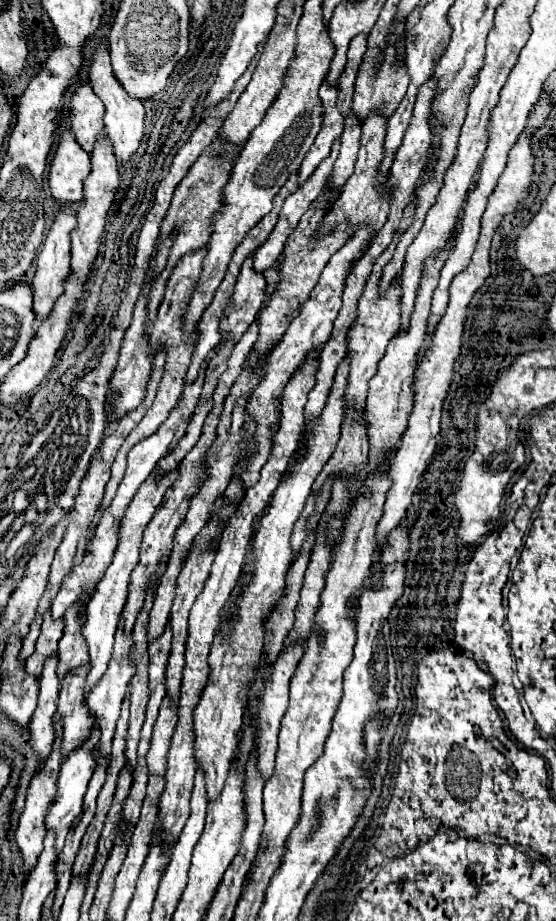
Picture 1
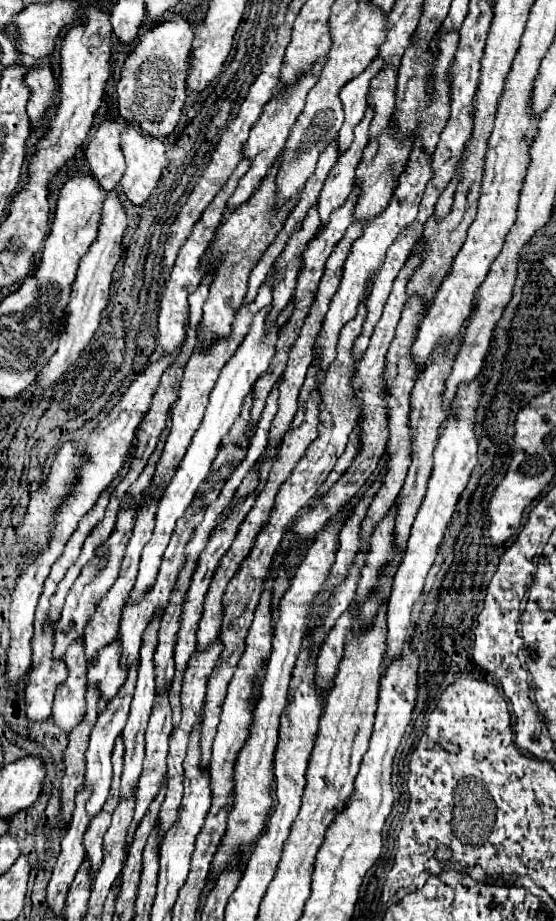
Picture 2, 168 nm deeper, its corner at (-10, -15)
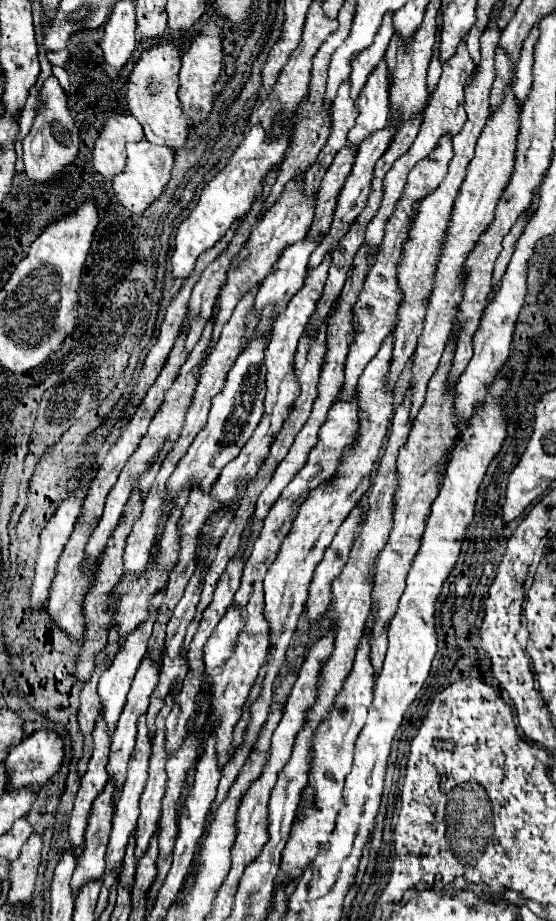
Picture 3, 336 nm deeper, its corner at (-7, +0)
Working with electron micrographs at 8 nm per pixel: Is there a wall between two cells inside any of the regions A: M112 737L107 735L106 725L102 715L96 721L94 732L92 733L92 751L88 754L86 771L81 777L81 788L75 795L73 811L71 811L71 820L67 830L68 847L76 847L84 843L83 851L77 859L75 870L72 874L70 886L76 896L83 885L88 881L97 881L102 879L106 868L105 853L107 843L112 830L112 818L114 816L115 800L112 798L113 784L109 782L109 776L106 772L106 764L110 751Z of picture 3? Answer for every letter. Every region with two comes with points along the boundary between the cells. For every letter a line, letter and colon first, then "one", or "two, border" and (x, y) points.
A: two, border (108, 781), (92, 801), (87, 823), (83, 830), (84, 842)

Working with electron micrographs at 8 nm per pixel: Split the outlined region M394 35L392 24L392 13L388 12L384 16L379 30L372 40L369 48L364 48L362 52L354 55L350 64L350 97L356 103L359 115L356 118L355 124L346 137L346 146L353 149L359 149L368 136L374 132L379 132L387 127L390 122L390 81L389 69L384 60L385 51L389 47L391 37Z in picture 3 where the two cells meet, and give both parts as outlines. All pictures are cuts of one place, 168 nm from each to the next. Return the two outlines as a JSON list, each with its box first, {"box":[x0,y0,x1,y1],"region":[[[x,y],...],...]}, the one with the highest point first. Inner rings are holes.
[{"box":[350,12,393,102],"region":[[[388,12],[384,16],[369,48],[364,48],[362,52],[352,57],[350,64],[350,97],[354,102],[359,98],[359,93],[366,84],[367,77],[371,74],[372,69],[379,64],[379,61],[384,60],[385,51],[387,51],[393,35],[392,13]]]},{"box":[346,60,390,149],"region":[[[385,60],[372,69],[355,103],[359,115],[347,133],[346,146],[359,149],[368,136],[383,130],[390,122],[390,81]]]}]

